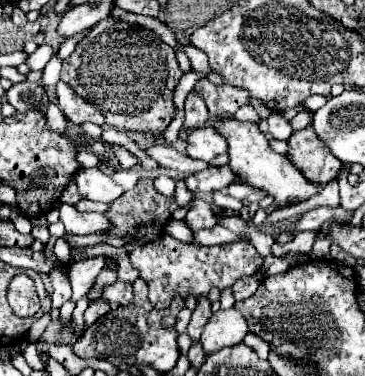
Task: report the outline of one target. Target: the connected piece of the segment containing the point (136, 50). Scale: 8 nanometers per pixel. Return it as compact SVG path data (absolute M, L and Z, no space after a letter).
M104 18L102 22L98 22L76 44L72 56L62 62L62 72L60 72L60 80L64 80L88 104L96 106L104 114L108 126L138 134L152 134L152 136L160 136L176 116L174 88L178 86L180 78L182 78L182 70L178 66L176 52L168 44L164 44L152 30L146 30L144 26L126 24L114 18Z

